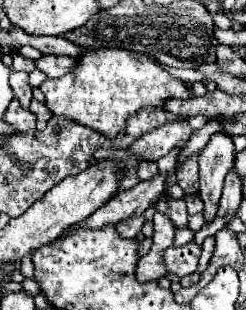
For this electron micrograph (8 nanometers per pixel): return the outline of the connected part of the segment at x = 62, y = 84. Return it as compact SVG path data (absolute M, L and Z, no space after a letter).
M100 48L80 54L72 72L56 80L46 78L40 90L54 116L70 118L108 138L114 138L124 128L126 118L142 106L160 106L170 98L190 96L184 82L170 76L150 56L122 48Z

